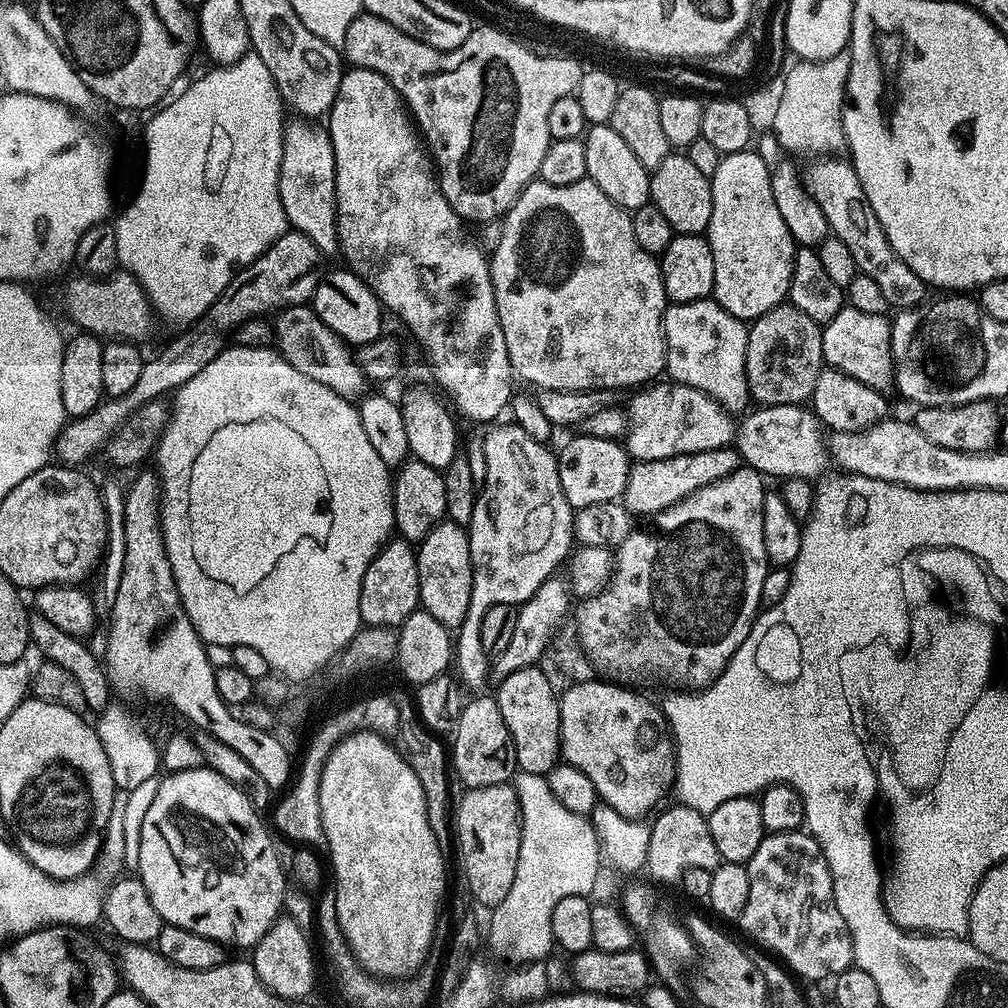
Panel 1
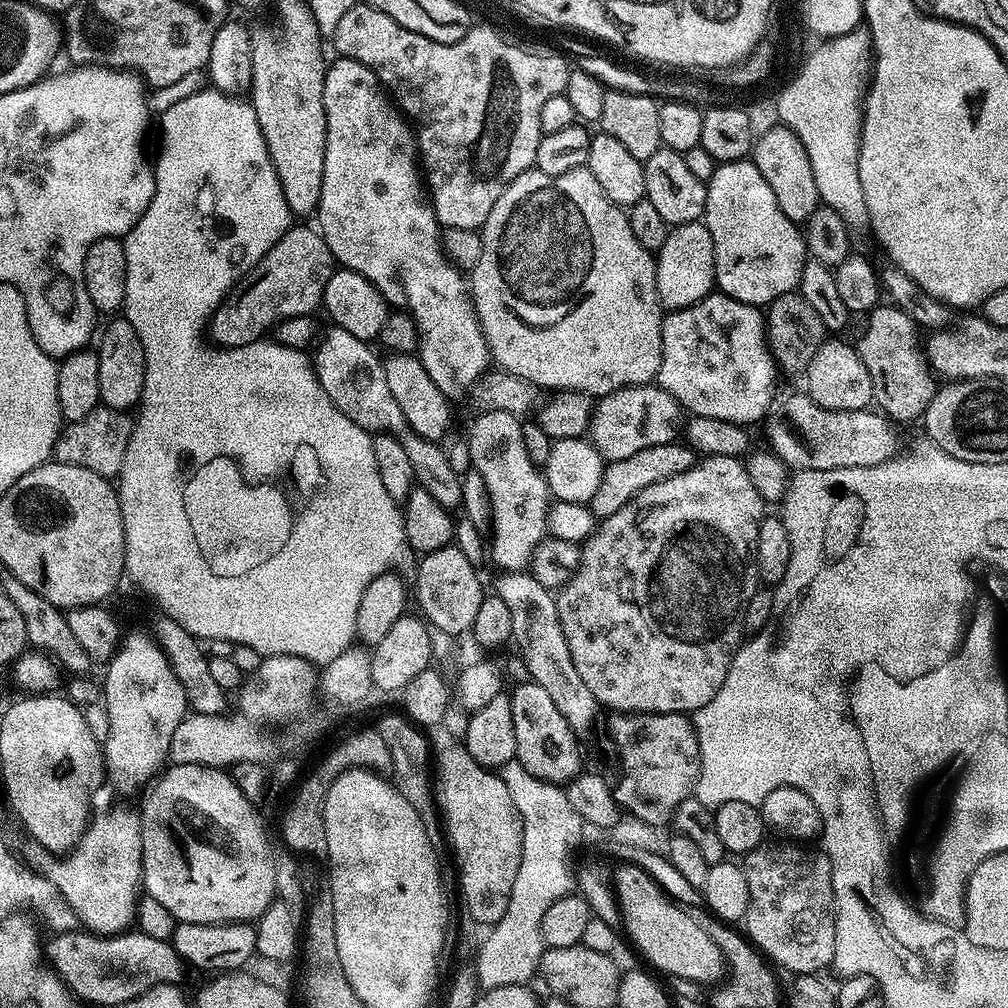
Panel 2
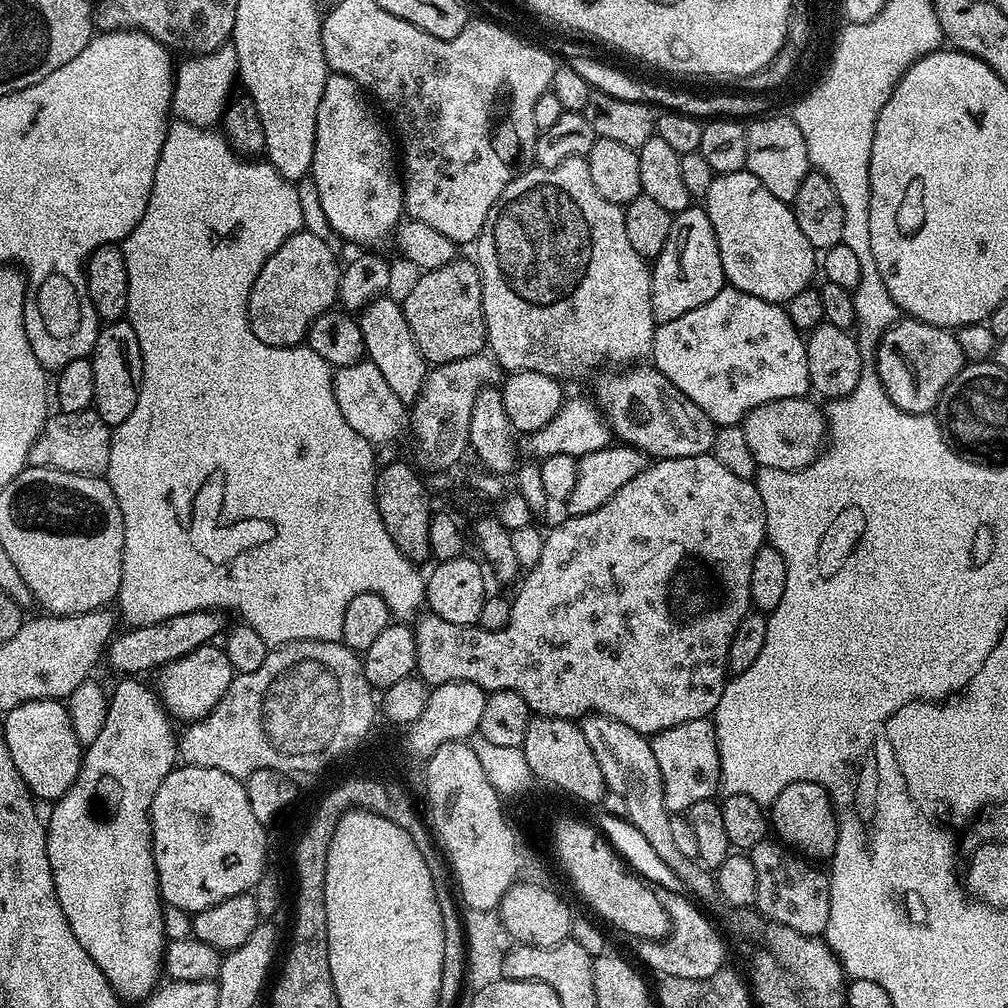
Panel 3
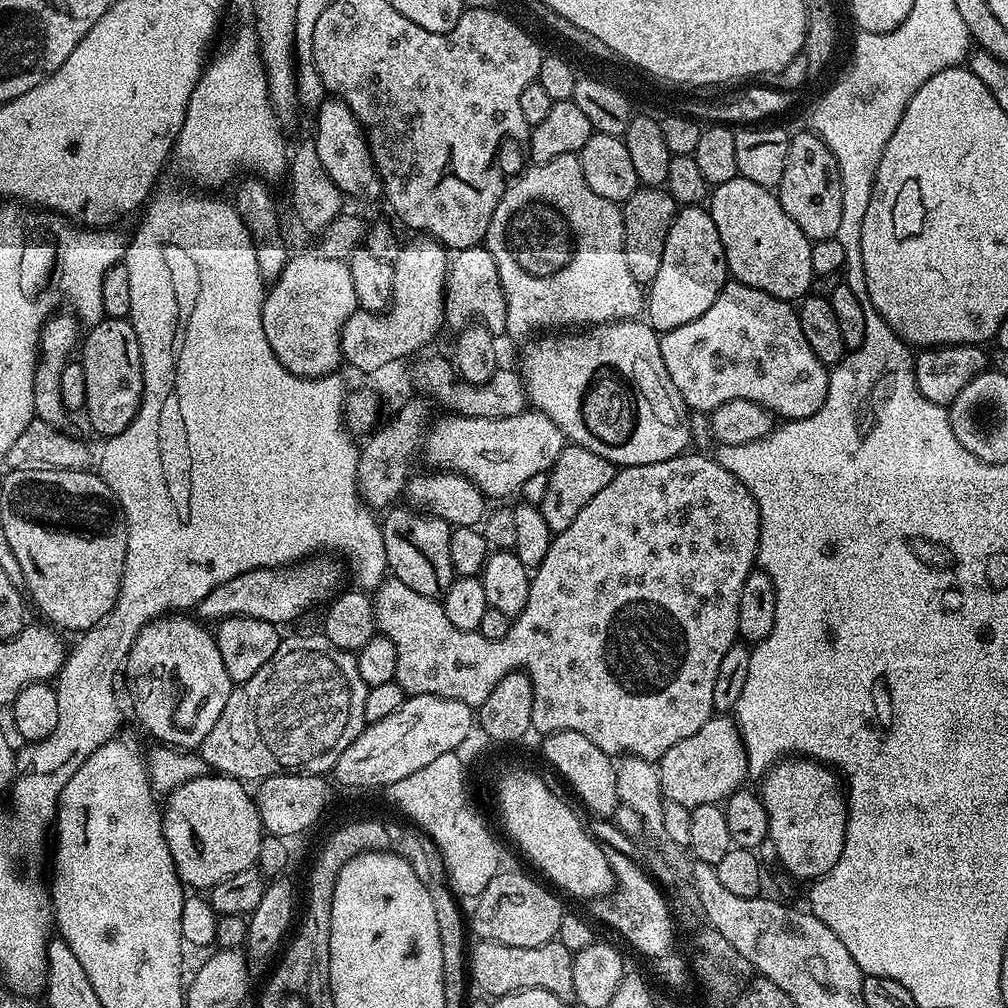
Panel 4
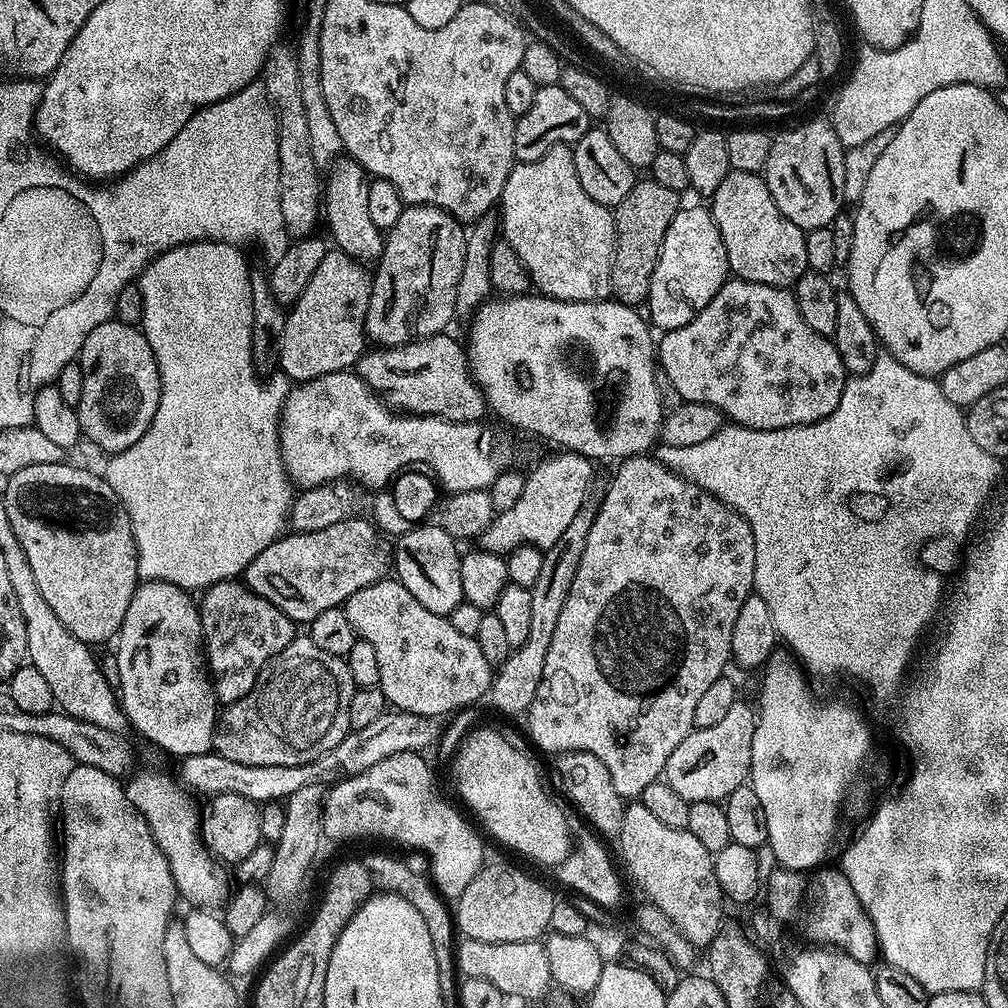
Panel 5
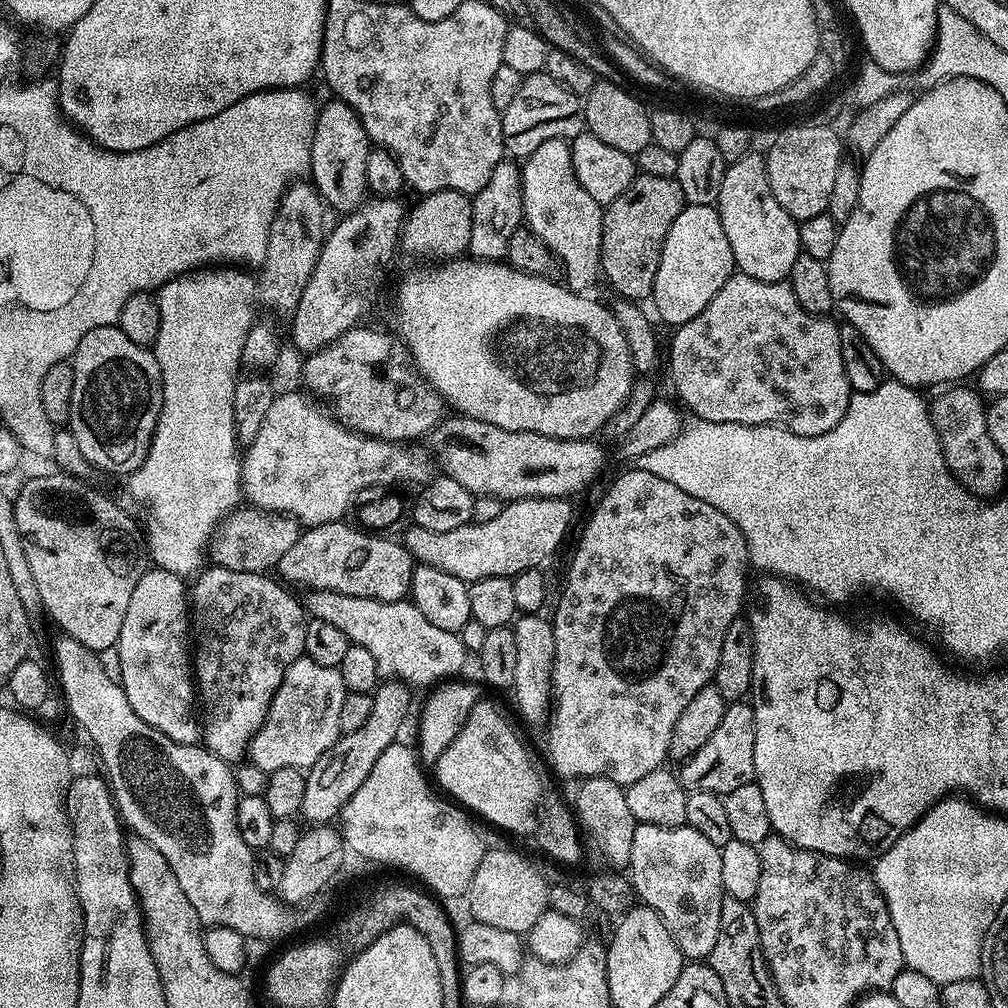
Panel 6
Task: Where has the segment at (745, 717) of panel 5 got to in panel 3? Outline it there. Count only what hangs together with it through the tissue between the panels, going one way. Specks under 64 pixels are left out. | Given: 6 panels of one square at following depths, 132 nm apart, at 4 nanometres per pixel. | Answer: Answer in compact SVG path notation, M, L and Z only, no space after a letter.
M711 719L682 722L651 737L654 759L662 774L664 802L669 813L684 814L694 802L713 799L720 788L720 759L716 726Z

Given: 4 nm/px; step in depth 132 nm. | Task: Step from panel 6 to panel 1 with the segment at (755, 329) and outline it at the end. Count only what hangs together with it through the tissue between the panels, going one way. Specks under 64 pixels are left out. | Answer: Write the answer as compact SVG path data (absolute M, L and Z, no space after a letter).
M714 298L669 303L664 309L664 366L677 384L702 390L729 414L743 413L749 407L746 378L746 342L749 325L734 318Z

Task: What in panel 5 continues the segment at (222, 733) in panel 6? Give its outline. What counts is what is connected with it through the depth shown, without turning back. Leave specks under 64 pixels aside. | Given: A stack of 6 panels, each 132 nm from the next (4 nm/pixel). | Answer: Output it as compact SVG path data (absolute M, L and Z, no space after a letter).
M233 578L203 589L198 600L202 647L216 698L221 705L238 702L254 686L261 670L298 635L297 625L278 606L266 602Z

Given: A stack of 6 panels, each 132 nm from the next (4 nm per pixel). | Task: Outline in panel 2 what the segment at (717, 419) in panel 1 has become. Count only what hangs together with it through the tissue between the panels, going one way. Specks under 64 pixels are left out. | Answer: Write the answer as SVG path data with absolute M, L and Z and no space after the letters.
M655 383L635 384L632 388L623 388L595 401L592 417L588 421L587 439L600 451L605 461L630 458L646 446L671 444L677 439L676 422L682 418L682 409L676 399Z

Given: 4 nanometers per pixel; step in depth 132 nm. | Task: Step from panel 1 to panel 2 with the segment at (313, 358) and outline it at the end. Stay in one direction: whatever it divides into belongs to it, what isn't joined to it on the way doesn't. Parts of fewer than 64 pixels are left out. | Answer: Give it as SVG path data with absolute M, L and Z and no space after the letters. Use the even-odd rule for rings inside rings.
M335 326L329 327L323 333L318 347L314 352L314 367L316 377L326 390L330 402L350 418L358 426L362 426L369 434L387 434L402 444L402 450L410 457L410 466L415 483L431 494L437 502L449 510L460 508L462 502L461 473L450 466L448 454L437 441L427 440L419 436L406 422L406 414L394 402L394 394L390 394L390 386L386 386L386 370L384 360L371 352L369 341L354 338L346 330ZM328 332L328 333L327 333ZM324 340L324 341L323 341ZM320 348L320 349L319 349Z

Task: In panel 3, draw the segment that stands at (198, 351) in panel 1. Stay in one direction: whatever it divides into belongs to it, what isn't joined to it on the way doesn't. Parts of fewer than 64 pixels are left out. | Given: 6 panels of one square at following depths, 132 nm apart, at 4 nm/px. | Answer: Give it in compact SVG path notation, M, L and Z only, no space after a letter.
M301 230L294 233L270 258L266 258L266 266L258 270L258 278L254 278L254 286L250 290L250 302L248 303L248 317L250 326L262 342L270 346L282 346L294 348L305 343L308 331L312 323L324 312L333 311L340 295L341 261L336 261L337 253L322 238Z

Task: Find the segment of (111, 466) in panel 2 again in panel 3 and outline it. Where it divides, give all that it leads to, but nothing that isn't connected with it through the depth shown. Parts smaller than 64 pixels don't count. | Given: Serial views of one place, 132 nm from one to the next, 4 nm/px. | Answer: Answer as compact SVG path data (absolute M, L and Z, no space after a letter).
M95 410L87 412L61 412L49 415L48 421L42 426L34 446L30 446L28 455L29 465L33 468L49 468L50 470L62 470L63 472L77 472L80 476L103 477L110 466L110 446L112 445L113 429Z

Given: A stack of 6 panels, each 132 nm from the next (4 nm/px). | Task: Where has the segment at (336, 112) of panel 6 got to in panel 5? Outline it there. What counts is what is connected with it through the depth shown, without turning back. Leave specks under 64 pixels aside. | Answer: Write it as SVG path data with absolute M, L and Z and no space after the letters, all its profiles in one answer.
M340 158L327 169L326 183L322 188L322 216L325 221L328 219L328 232L336 243L333 245L361 262L375 262L384 252L382 229L374 226L366 203L368 185L364 167L357 160Z

